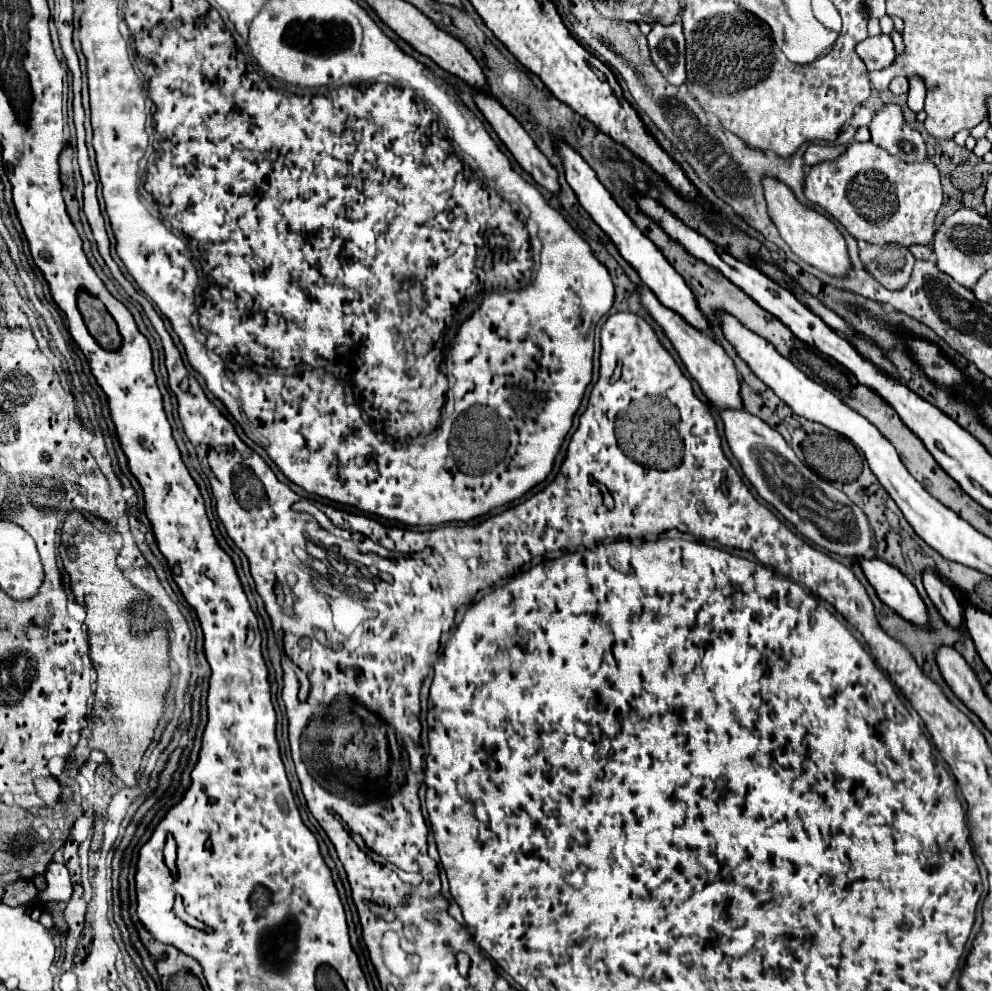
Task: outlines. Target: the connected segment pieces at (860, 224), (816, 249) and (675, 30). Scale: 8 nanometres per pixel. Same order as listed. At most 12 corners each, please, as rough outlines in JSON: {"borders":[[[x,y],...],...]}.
{"borders":[[[872,140],[812,166],[804,196],[856,240],[934,242],[932,160]],[[762,178],[768,216],[790,250],[830,276],[852,264],[834,222]],[[654,24],[648,46],[664,78],[686,82],[682,24]]]}

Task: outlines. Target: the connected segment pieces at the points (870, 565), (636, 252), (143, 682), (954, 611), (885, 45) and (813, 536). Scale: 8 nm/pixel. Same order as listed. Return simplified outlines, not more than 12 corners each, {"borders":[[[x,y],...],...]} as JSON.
{"borders":[[[858,562],[878,598],[912,624],[928,622],[926,604],[898,568]],[[558,148],[580,206],[664,306],[708,320],[664,254],[634,226],[596,172]],[[76,510],[60,558],[98,674],[72,750],[134,786],[170,684],[168,620]],[[934,570],[922,582],[940,616],[954,630],[964,624],[962,604]],[[888,34],[868,36],[856,52],[868,70],[890,66],[896,56]],[[722,408],[760,498],[840,556],[874,556],[866,514],[778,430]]]}

